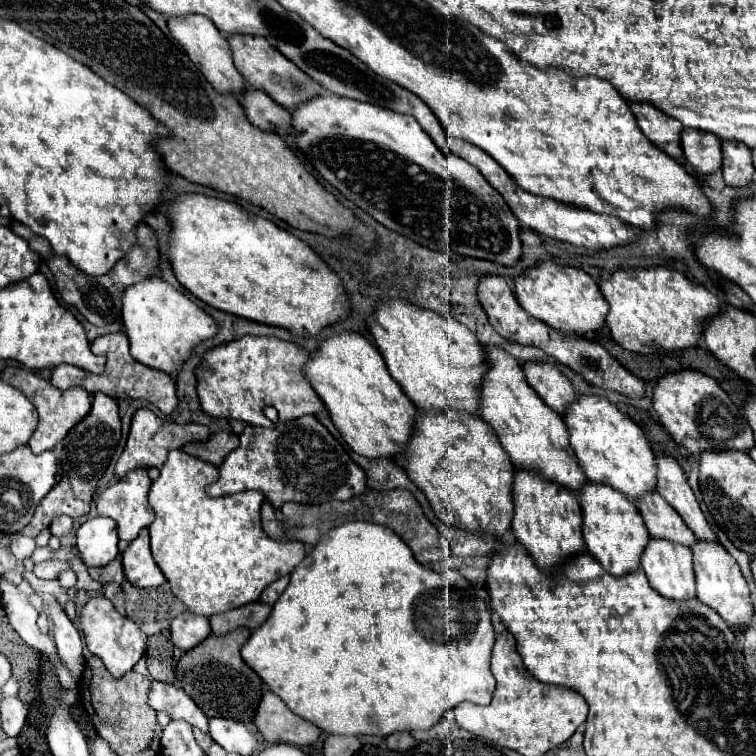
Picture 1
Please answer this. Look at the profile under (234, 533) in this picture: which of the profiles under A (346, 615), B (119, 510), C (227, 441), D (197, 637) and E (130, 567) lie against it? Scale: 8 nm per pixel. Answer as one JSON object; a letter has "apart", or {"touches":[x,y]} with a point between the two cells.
{"A":{"touches":[300,562]},"B":{"touches":[150,504]},"C":{"touches":[199,458]},"D":{"touches":[197,613]},"E":{"touches":[152,556]}}

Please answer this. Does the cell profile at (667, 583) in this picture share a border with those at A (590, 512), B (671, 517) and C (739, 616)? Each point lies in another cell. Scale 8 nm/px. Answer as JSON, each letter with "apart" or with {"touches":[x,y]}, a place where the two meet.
{"A":{"touches":[641,552]},"B":{"touches":[670,541]},"C":{"touches":[693,570]}}

